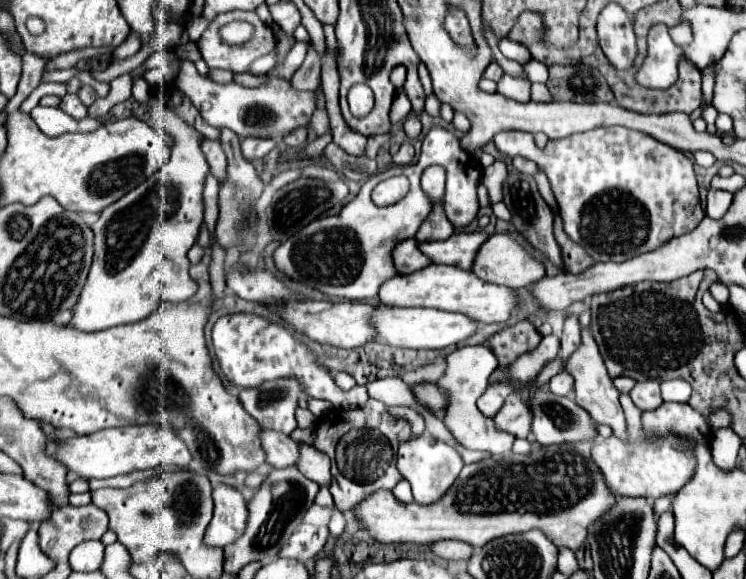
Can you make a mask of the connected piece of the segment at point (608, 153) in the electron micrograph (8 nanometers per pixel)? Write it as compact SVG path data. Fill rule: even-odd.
M623 126L595 128L591 132L575 134L563 140L549 140L543 150L535 145L533 134L517 130L497 132L493 142L499 152L511 158L523 156L543 168L559 202L559 214L563 218L567 236L581 244L595 262L625 262L637 254L651 252L671 238L695 230L697 224L705 218L705 210L699 202L693 162L683 152L657 142L645 132L629 130Z

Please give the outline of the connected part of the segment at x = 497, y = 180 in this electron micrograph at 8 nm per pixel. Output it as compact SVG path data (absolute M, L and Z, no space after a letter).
M495 161L492 165L484 168L481 183L486 186L488 190L491 205L502 200L503 183L507 175L507 166L501 161Z

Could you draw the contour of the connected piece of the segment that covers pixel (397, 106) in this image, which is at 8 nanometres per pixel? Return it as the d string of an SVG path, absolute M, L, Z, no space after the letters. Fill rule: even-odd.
M397 90L395 94L395 100L393 100L393 106L391 106L391 122L397 124L397 122L403 122L411 112L411 102L407 102L407 96L403 90Z

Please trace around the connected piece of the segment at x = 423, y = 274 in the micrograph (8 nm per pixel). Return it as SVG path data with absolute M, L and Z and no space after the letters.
M415 238L401 240L393 248L391 258L393 258L395 270L399 274L395 274L393 278L389 278L381 284L381 288L379 288L381 304L387 304L387 306L423 306L423 308L459 312L459 314L469 316L475 322L485 322L485 324L505 322L511 316L513 308L517 306L517 292L511 288L487 284L487 282L479 280L469 270L461 270L455 266L431 264L431 260L427 260L427 256L423 256L419 252Z

